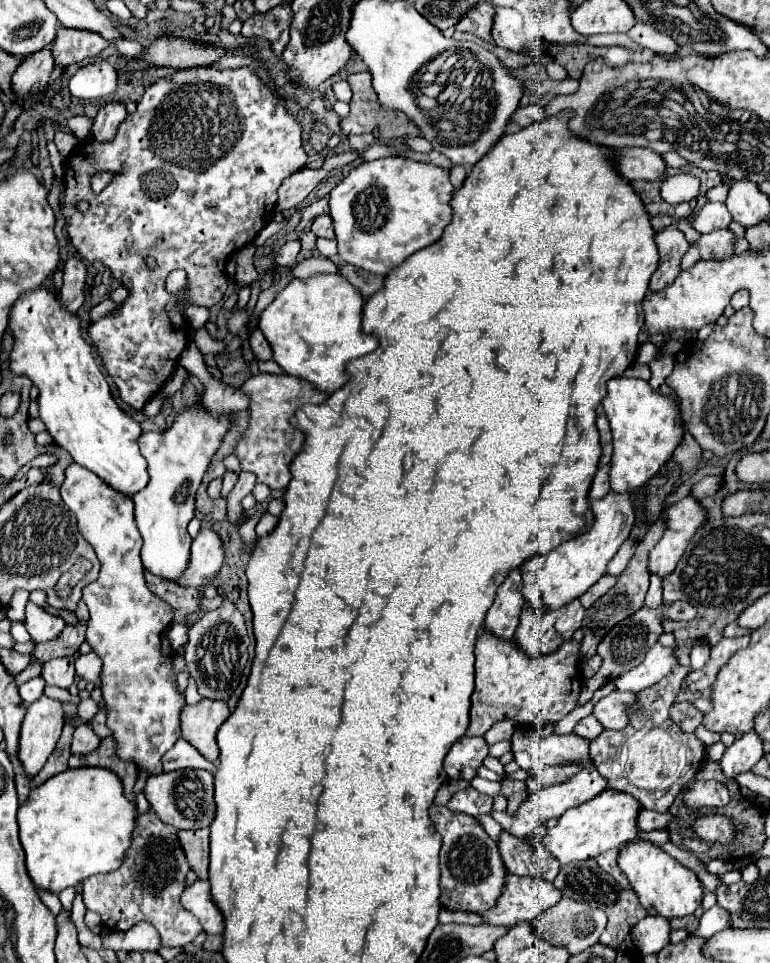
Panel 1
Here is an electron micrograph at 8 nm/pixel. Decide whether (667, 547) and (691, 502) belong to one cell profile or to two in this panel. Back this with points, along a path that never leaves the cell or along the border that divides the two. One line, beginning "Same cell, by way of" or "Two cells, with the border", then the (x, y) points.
Same cell, by way of (682, 534)

